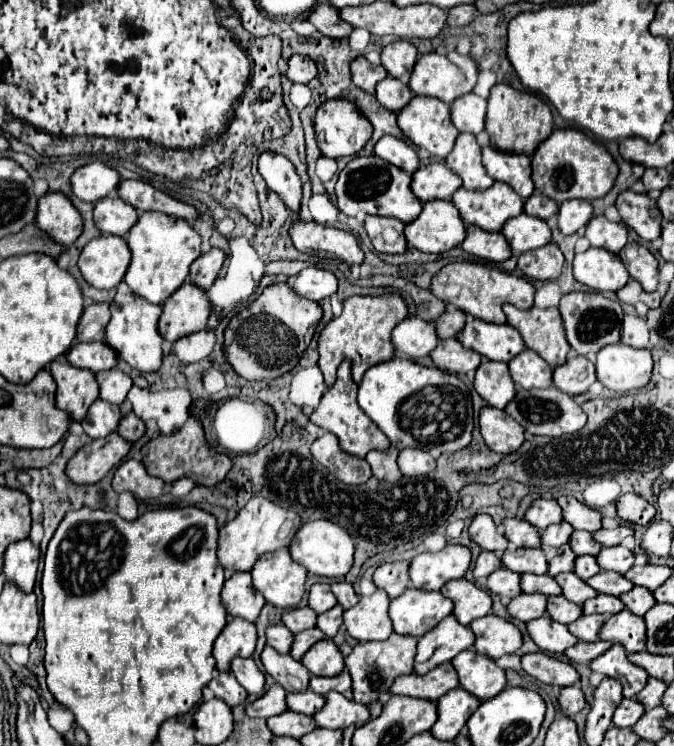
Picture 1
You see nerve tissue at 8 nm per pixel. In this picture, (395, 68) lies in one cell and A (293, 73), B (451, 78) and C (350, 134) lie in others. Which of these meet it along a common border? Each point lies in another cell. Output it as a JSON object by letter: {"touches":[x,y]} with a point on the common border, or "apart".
{"A":"apart","B":{"touches":[413,67]},"C":"apart"}

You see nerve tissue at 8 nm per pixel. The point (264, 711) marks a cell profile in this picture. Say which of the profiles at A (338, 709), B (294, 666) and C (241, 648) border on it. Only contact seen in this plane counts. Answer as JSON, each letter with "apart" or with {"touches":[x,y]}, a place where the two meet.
{"A":"apart","B":{"touches":[281,687]},"C":"apart"}

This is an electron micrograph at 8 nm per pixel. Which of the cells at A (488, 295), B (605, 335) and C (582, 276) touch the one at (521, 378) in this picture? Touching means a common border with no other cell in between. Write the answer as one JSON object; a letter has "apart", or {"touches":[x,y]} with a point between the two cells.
{"A":"apart","B":"apart","C":"apart"}

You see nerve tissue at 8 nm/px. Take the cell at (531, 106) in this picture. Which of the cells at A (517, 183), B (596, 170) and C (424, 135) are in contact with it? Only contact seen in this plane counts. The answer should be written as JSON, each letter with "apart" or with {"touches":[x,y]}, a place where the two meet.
{"A":{"touches":[509,152]},"B":{"touches":[543,141]},"C":"apart"}

